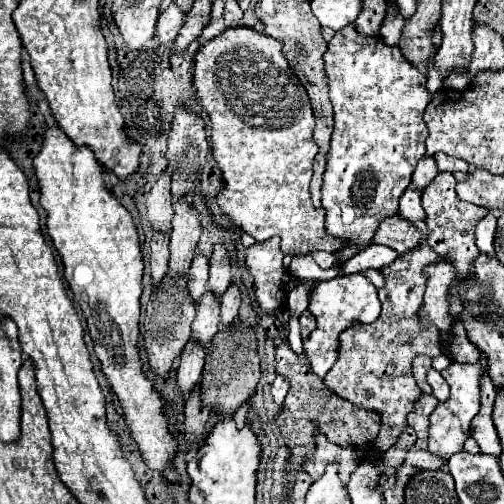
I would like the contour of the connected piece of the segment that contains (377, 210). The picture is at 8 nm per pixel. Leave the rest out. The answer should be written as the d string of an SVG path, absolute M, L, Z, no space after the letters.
M354 23L346 25L344 29L340 29L332 41L328 43L328 49L324 53L324 71L326 71L326 77L328 77L328 87L330 87L330 103L334 107L334 131L332 131L332 145L330 145L330 151L326 155L326 171L324 171L324 185L322 185L322 207L326 209L326 231L334 237L340 237L340 239L346 239L348 245L360 245L360 249L366 249L370 245L370 239L376 231L376 227L390 215L396 215L398 213L398 199L400 195L406 191L406 187L410 185L410 179L412 179L412 173L416 169L416 163L424 157L426 153L426 147L424 147L424 141L428 137L428 127L422 119L424 115L424 107L428 105L428 99L430 99L430 93L426 89L426 75L420 73L416 67L412 67L400 53L398 47L390 47L386 43L380 41L378 35L372 35L372 37L364 37L356 31Z

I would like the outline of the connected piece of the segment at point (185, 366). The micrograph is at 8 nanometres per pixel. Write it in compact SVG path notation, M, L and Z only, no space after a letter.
M190 339L180 355L180 365L178 365L178 375L176 375L178 387L182 393L190 393L198 385L204 359L206 359L206 349L194 339Z

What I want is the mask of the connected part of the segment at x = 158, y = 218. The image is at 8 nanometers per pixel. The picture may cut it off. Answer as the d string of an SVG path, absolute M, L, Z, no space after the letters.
M162 173L160 179L148 191L146 209L148 209L148 221L152 223L152 227L166 233L170 227L172 215L174 215L172 195L170 195L170 175L168 173Z

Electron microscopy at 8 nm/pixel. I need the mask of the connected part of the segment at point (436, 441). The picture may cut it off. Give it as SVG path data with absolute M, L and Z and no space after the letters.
M484 355L480 357L480 363L476 365L462 365L452 363L448 369L442 371L442 377L450 385L450 397L444 403L438 403L438 407L430 415L430 429L428 429L428 451L436 457L450 459L454 453L462 451L464 441L470 437L470 421L478 413L480 407L480 377L484 371Z

